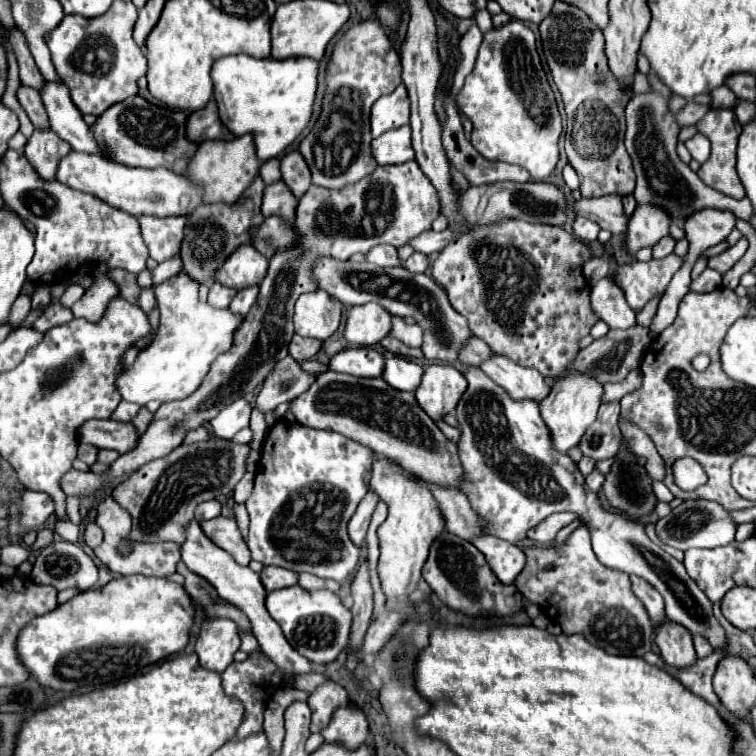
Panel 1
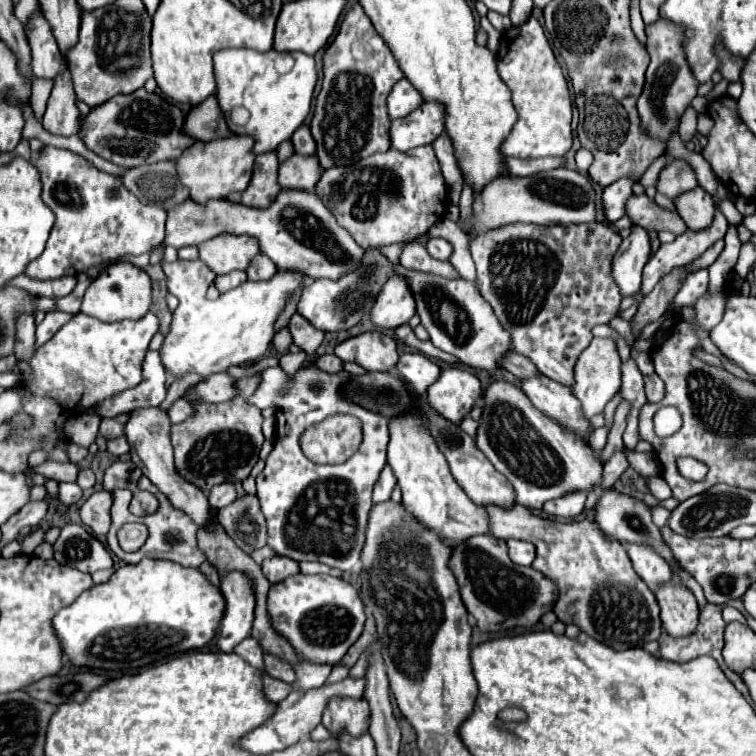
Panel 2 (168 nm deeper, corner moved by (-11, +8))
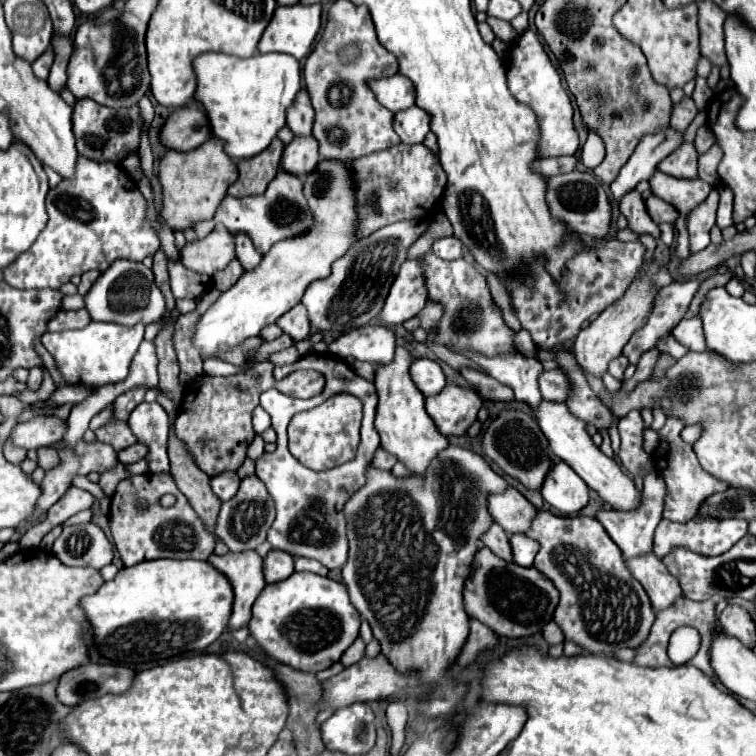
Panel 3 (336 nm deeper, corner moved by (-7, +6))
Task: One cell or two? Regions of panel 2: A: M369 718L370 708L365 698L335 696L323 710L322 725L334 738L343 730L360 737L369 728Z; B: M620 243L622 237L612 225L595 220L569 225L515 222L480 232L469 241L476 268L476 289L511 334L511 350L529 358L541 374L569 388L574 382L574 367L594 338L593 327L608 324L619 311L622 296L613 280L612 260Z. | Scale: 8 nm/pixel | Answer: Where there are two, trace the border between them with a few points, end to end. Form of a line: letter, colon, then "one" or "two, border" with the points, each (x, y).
A: one
B: one

